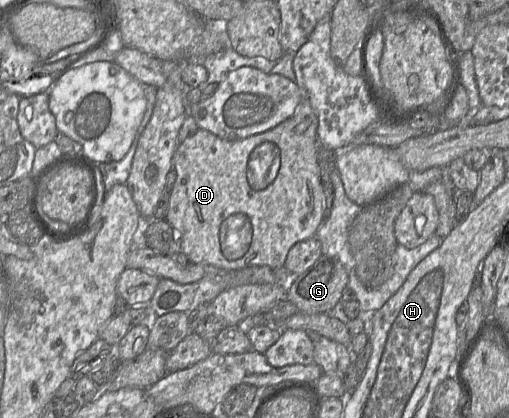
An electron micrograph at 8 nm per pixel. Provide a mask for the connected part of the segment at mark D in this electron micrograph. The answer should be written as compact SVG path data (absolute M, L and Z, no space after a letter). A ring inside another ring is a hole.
M304 96L291 117L263 133L239 140L226 140L200 128L194 135L178 144L172 160L172 169L176 171L177 177L170 194L169 209L165 220L179 235L180 251L188 257L191 263L203 264L210 269L224 271L234 271L250 266L284 268L289 250L296 243L316 235L325 220L325 193L317 160L317 129L318 117L308 98Z

